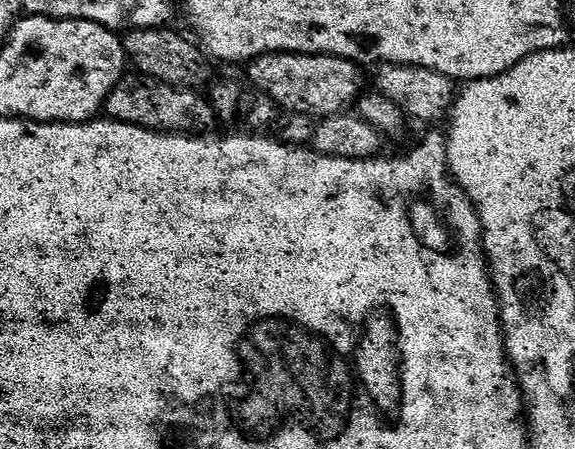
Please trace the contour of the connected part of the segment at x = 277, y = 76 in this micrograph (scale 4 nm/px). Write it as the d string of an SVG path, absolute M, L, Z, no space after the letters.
M272 50L268 54L258 54L245 63L245 77L253 86L259 86L279 107L288 110L305 110L315 116L337 114L355 101L364 89L362 70L352 58L341 58L335 54L297 54L291 50Z

